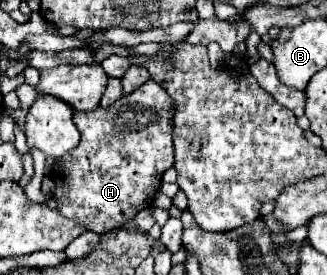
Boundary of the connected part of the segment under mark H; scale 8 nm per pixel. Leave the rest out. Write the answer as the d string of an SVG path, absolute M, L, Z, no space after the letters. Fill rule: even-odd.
M150 80L146 82L146 86L116 100L110 108L98 106L92 112L76 112L74 124L80 130L80 144L70 152L66 152L62 158L58 158L50 174L56 184L52 198L56 200L58 212L66 218L76 218L78 222L84 224L86 230L104 234L122 228L140 210L152 206L152 198L162 184L160 176L174 162L170 110L172 110L170 96L166 94L166 90L162 90L162 86Z

